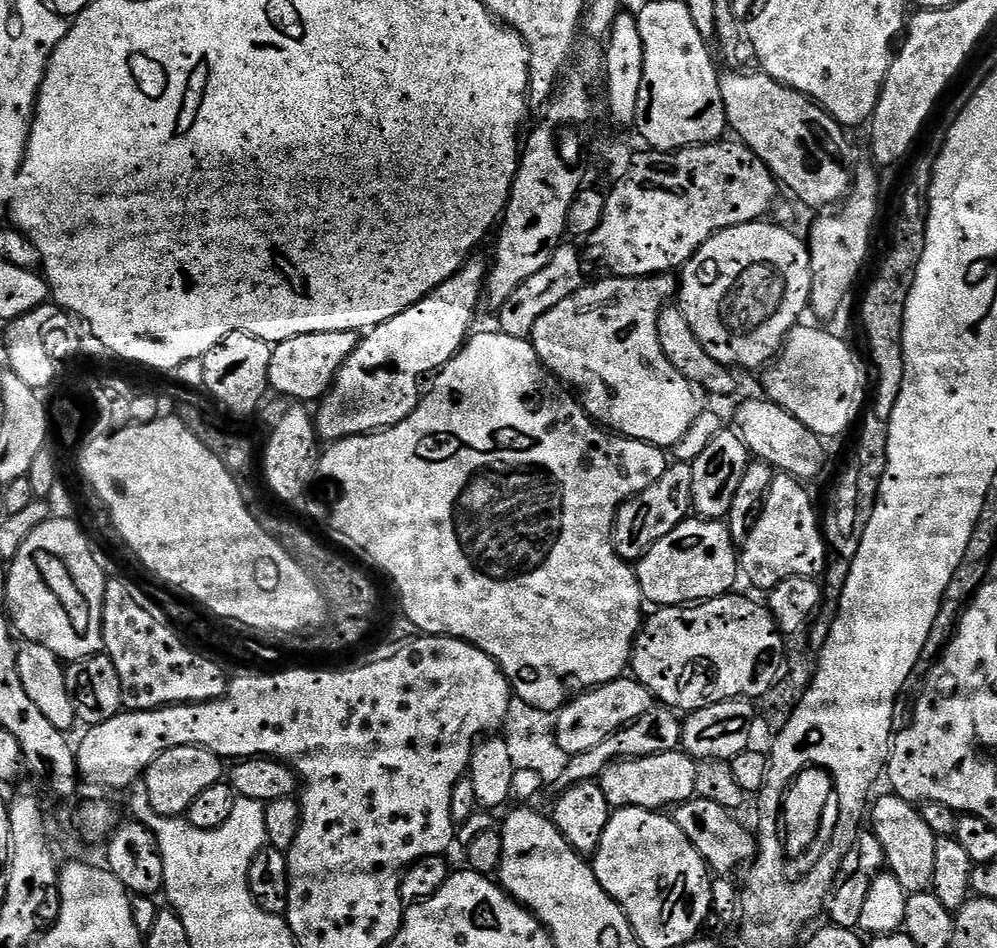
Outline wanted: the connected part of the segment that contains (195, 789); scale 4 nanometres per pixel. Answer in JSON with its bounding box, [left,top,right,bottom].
[142,746,226,818]

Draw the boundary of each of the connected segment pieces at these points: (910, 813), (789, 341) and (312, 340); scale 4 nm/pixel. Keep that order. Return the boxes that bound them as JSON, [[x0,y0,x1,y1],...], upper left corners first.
[[871,794,938,894],[759,326,865,436],[268,330,358,402]]

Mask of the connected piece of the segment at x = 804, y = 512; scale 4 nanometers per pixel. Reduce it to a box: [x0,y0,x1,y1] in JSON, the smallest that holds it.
[738,474,826,590]

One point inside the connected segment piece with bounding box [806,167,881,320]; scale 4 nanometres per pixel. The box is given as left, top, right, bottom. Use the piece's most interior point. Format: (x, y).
(838, 246)

